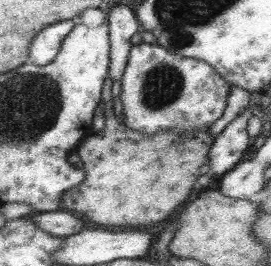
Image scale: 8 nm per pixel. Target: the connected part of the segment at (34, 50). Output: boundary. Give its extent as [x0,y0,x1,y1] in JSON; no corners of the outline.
[26,20,74,66]

